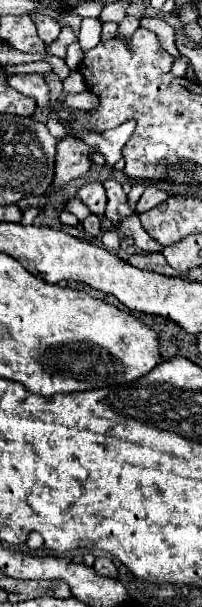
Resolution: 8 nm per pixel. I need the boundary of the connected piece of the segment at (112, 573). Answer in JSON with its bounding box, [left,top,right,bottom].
[93,558,119,578]

